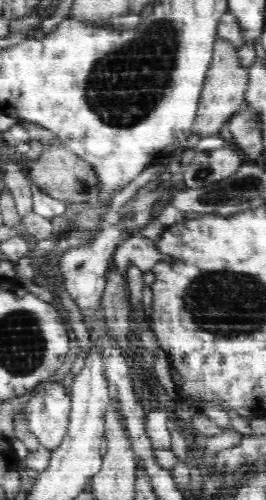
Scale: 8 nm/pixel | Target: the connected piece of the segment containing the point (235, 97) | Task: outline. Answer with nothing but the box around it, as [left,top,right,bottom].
[192,38,247,136]

